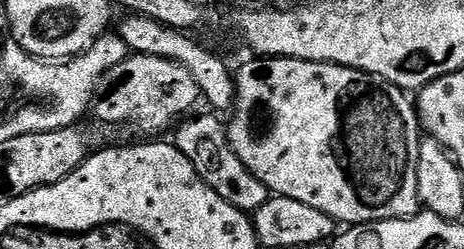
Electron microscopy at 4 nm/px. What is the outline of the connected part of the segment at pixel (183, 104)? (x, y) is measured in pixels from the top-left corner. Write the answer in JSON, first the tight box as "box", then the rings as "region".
{"box":[92,53,200,133],"region":[[[136,53],[126,56],[98,80],[92,113],[110,125],[134,121],[140,132],[158,133],[161,129],[169,130],[175,122],[185,118],[197,101],[200,101],[200,90],[188,67],[172,59]]]}

